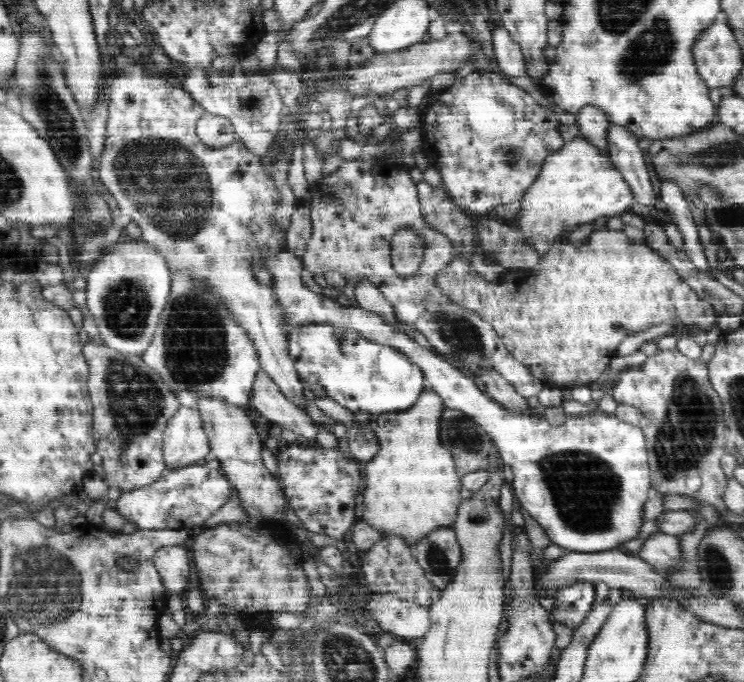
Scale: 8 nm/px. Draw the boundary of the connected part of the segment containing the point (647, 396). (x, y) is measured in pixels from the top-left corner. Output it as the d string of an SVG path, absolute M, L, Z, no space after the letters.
M677 348L659 350L643 364L628 368L619 376L618 382L610 390L614 400L637 408L649 418L643 435L647 442L652 492L682 495L701 504L702 508L694 509L694 513L700 515L698 528L677 535L682 551L681 563L673 573L664 575L676 589L682 589L695 597L703 582L698 546L710 528L725 524L722 516L727 510L724 504L727 478L721 467L722 457L727 452L722 401L710 382L707 363L701 358L688 358Z

